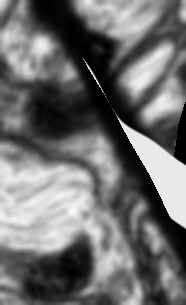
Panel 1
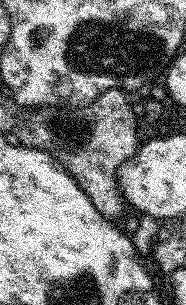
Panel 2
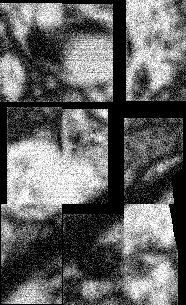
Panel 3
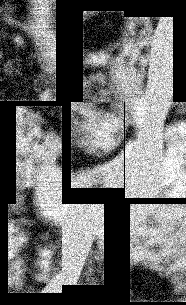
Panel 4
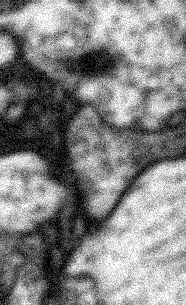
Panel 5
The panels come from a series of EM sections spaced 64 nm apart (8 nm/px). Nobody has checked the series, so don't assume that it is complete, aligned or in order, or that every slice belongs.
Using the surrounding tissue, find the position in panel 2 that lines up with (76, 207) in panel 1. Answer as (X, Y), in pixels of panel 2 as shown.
(74, 237)

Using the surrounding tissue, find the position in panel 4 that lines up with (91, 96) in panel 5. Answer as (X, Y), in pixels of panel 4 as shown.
(101, 62)

